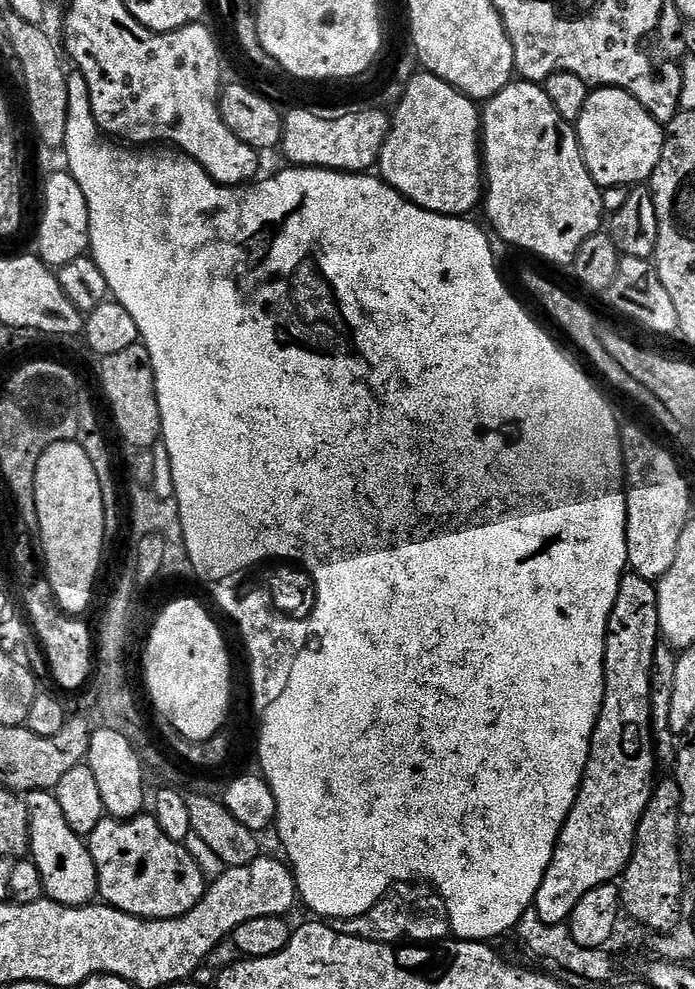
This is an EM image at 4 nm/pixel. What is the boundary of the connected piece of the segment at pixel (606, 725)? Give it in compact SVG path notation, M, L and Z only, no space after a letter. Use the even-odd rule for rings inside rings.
M635 574L624 575L608 623L604 647L604 705L596 719L592 749L584 767L584 782L560 832L548 873L542 878L542 886L534 901L535 915L540 916L546 925L563 925L583 896L622 877L631 862L636 832L652 800L652 779L656 776L656 752L652 749L652 655L656 652L656 640L660 639L656 584Z

